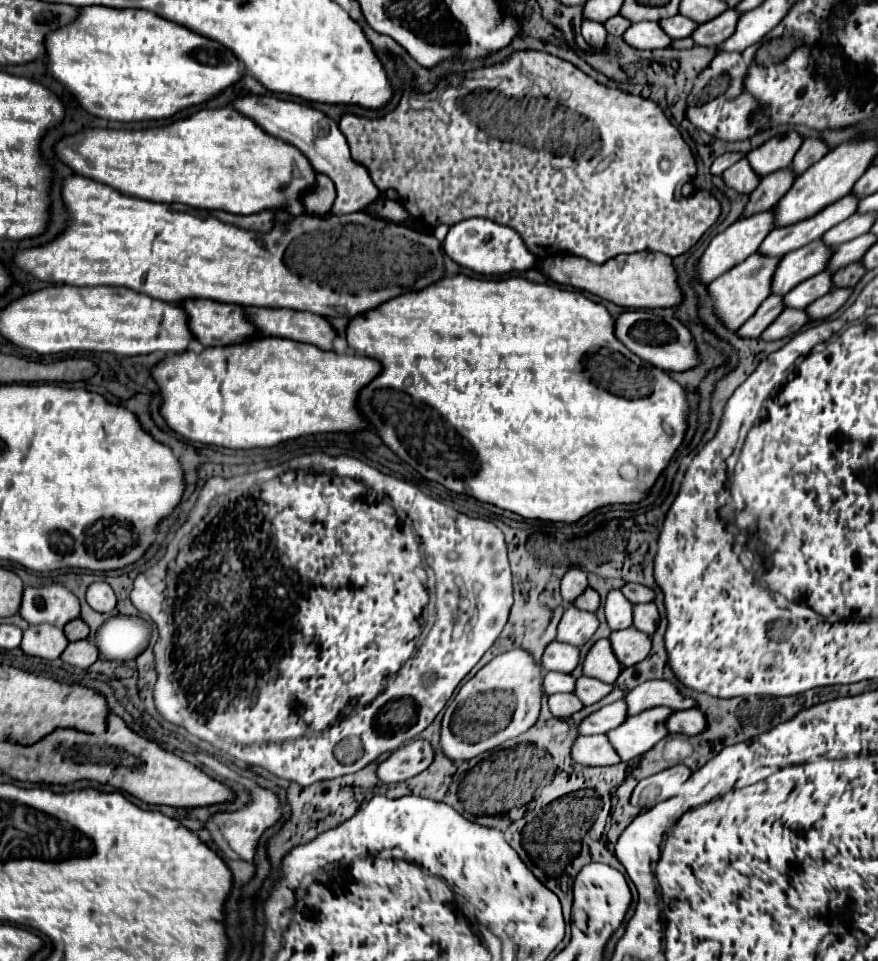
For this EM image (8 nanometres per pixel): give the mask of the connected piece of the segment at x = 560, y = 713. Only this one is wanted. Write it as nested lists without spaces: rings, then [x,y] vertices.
[[[555,693],[549,695],[549,709],[555,717],[571,717],[583,707],[583,703],[573,693]]]

